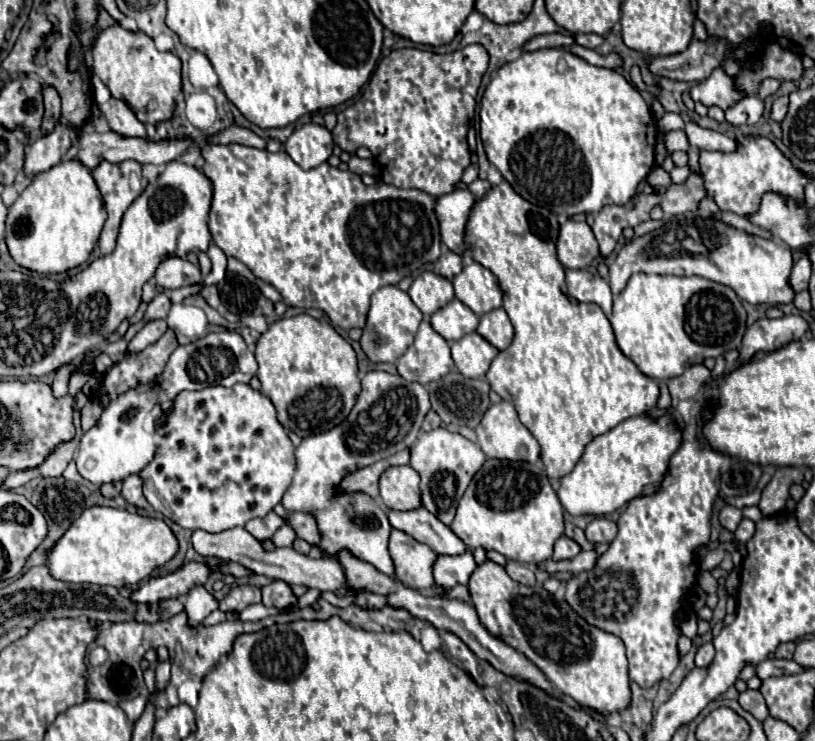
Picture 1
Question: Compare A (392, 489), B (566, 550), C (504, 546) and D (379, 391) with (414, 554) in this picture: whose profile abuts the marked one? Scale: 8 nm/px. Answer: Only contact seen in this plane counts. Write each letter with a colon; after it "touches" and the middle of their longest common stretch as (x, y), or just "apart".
A: apart
B: apart
C: apart
D: touches (390, 553)

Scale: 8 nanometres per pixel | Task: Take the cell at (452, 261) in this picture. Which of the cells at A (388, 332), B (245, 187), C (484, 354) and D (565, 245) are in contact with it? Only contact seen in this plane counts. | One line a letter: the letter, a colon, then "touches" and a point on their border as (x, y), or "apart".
A: apart
B: touches (439, 255)
C: apart
D: apart

